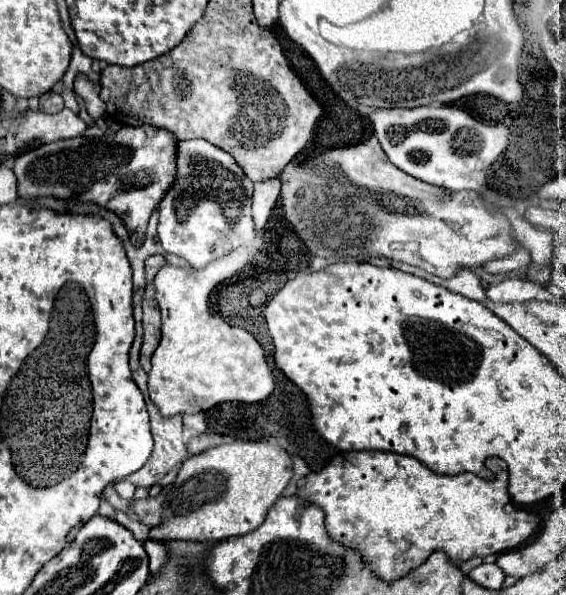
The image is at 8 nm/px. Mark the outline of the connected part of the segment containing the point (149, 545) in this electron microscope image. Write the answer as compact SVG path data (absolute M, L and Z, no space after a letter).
M148 539L144 543L144 549L146 549L148 559L150 559L150 573L158 573L160 567L162 567L162 563L166 561L166 547L164 547L164 543Z

